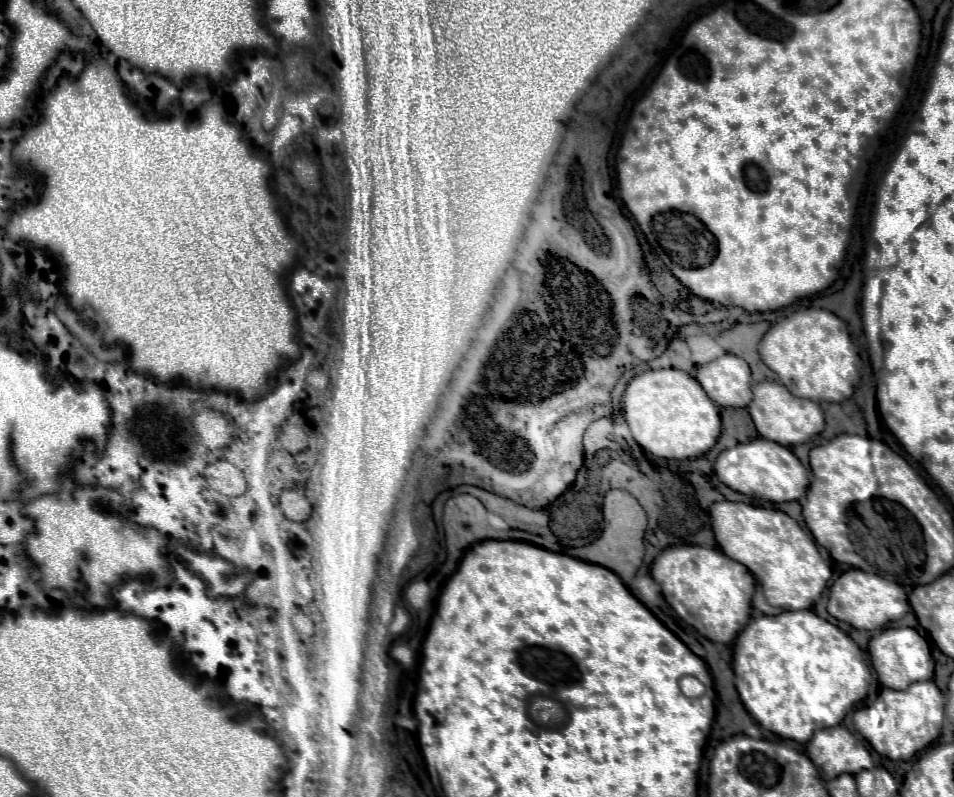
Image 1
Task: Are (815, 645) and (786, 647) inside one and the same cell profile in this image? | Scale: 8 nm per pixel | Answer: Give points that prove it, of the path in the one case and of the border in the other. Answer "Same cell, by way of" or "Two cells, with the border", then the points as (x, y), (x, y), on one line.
Same cell, by way of (807, 656)

